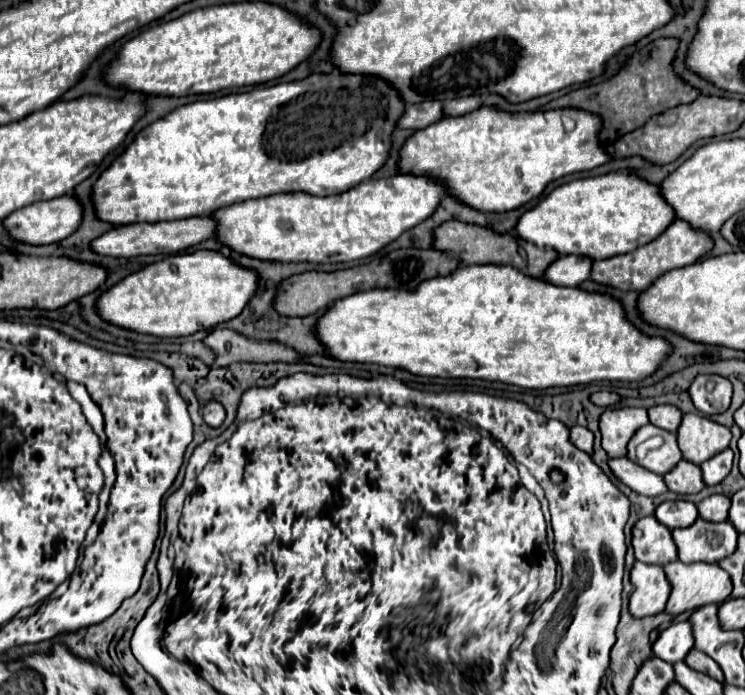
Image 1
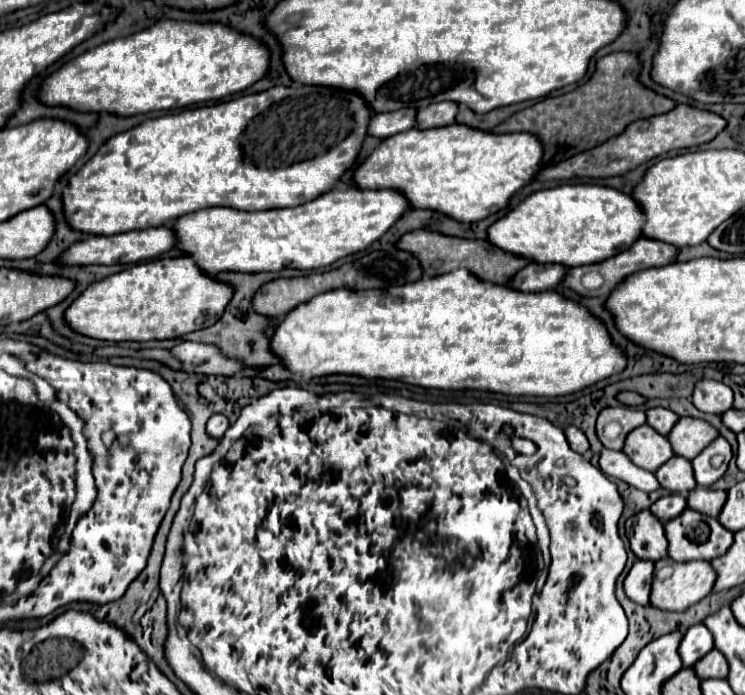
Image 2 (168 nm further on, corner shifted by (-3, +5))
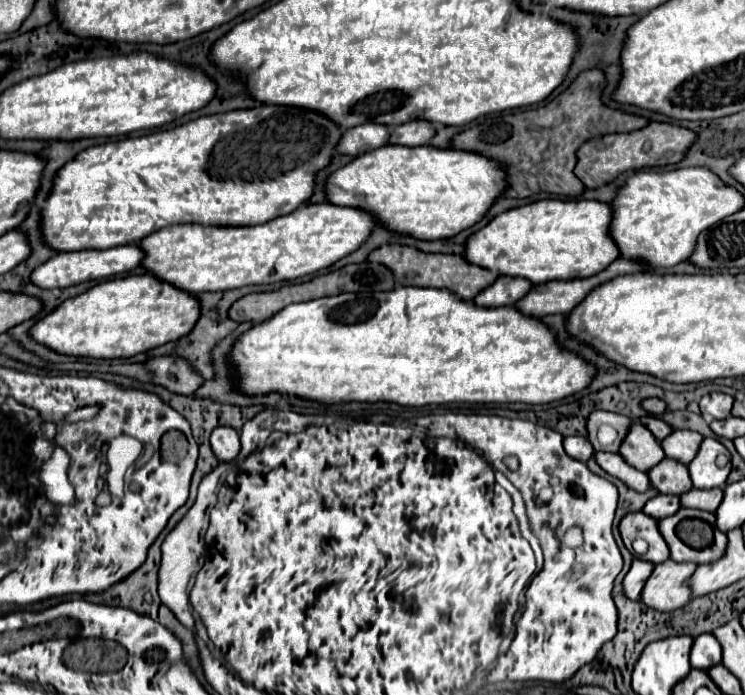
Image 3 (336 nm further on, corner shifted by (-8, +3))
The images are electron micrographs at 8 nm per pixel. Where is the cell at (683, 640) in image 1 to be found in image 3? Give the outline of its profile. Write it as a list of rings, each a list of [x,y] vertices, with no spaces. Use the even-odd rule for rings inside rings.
[[[711,633],[695,637],[691,647],[691,667],[707,671],[711,665],[721,663],[721,645]]]

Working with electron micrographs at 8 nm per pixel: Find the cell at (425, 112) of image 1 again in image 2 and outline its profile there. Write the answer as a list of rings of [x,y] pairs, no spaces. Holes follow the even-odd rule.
[[[398,109],[392,113],[372,115],[368,135],[378,137],[378,139],[386,139],[396,133],[408,131],[414,127],[414,115],[416,115],[416,109]]]

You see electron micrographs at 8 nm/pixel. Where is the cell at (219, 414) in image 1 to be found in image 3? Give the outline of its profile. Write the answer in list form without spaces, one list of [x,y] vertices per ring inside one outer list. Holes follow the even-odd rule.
[[[215,427],[211,433],[211,447],[219,461],[231,461],[237,457],[241,445],[239,445],[239,433],[233,427]]]

